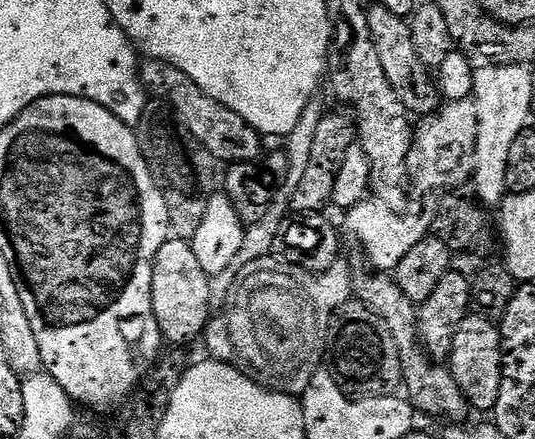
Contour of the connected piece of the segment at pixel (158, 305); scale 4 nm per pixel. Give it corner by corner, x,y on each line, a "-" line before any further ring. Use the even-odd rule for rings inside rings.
170,238
161,248
165,252
181,252
181,256
165,256
165,260
173,260
173,264
161,264
161,272
165,272
165,276
153,276
151,282
153,313
161,335
168,343
170,340
173,344
185,344
196,336
198,339
211,319
211,308
201,308
201,304
197,304
197,296
205,296
205,288
211,278
203,270
203,266
199,266
190,241
-
169,272
173,272
173,276
169,276
-
169,296
185,296
185,300
181,300
181,304
173,308
173,300
169,300

